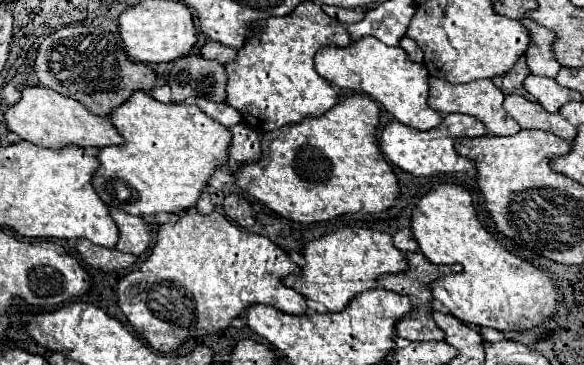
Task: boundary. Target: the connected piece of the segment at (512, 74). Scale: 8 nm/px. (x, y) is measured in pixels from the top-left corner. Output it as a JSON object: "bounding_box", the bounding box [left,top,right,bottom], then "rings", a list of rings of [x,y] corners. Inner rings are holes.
{"bounding_box":[492,57,532,99],"rings":[[[520,57],[508,73],[492,77],[492,83],[494,83],[494,85],[496,85],[504,95],[508,95],[508,93],[520,93],[522,97],[532,99],[532,97],[524,91],[524,87],[522,87],[522,81],[524,81],[524,77],[526,77],[528,73],[530,73],[530,71],[528,71],[526,59],[524,59],[524,57]]]}

